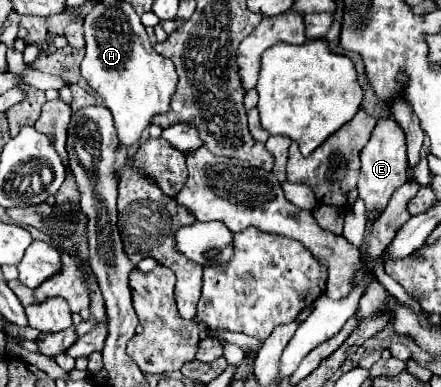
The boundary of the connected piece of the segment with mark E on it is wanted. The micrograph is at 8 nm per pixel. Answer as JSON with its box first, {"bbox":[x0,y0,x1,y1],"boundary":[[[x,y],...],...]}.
{"bbox":[359,118,407,212],"boundary":[[[379,118],[367,146],[361,150],[361,174],[359,174],[359,198],[365,202],[367,212],[377,208],[383,210],[391,194],[407,182],[407,142],[401,124],[395,118]]]}

